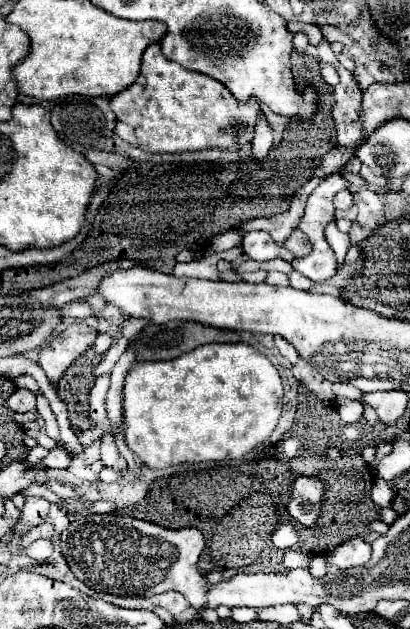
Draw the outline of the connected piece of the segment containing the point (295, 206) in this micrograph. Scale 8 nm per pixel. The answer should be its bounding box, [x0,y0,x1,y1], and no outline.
[234,184,308,246]

